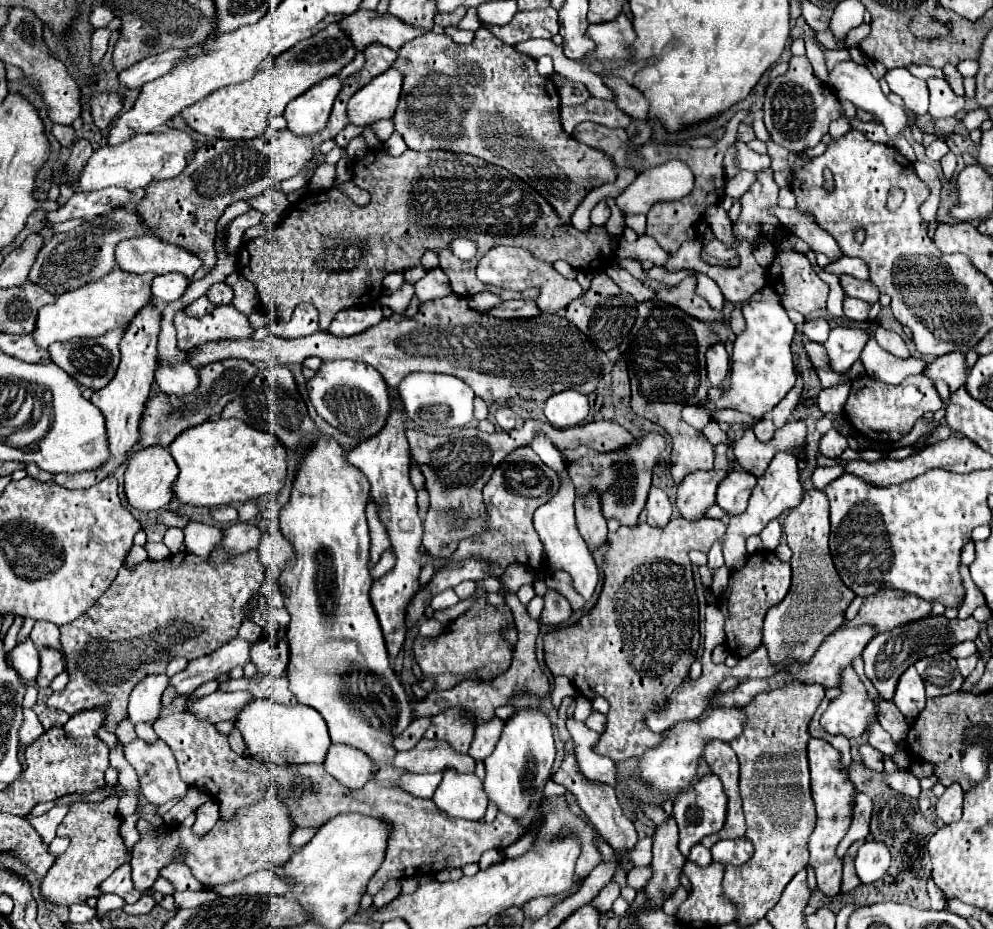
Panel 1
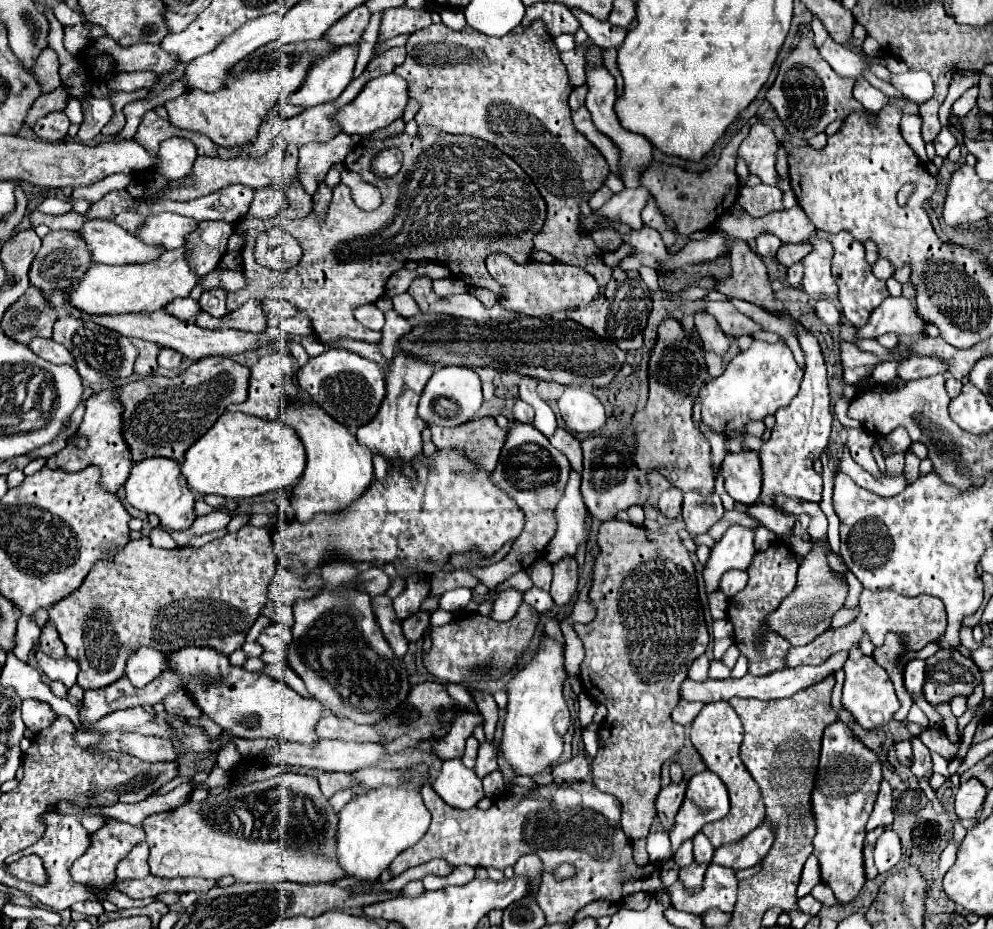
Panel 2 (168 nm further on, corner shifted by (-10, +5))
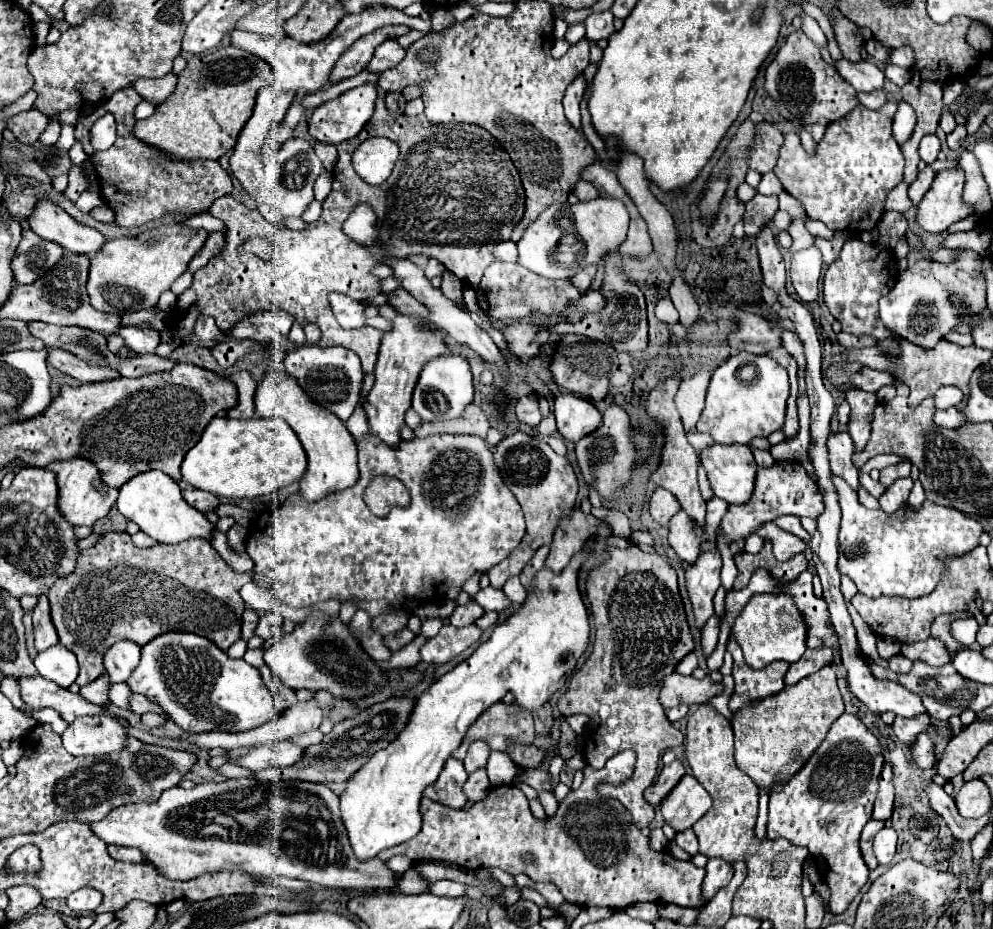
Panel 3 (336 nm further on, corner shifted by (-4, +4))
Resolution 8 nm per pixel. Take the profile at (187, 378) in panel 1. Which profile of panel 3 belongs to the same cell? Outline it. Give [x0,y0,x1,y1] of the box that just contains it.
[119,324,161,354]

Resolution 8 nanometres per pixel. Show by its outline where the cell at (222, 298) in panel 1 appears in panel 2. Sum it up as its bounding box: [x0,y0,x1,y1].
[199,287,227,317]

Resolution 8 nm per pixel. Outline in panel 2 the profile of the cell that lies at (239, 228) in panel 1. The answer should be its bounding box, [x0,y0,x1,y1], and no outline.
[249,187,287,219]

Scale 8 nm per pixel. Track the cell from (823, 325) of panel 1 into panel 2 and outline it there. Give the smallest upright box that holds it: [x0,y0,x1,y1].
[815,299,841,327]

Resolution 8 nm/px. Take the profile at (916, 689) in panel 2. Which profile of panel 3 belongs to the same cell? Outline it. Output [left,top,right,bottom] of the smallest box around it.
[889,654,913,672]

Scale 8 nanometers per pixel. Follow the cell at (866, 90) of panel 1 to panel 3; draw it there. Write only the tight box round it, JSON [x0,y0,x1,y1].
[801,14,827,48]

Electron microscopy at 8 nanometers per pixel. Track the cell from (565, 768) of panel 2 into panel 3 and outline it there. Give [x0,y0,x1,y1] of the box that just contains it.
[519,768,551,792]

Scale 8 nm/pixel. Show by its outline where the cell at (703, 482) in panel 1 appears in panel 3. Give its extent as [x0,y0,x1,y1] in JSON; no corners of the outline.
[669,510,703,564]

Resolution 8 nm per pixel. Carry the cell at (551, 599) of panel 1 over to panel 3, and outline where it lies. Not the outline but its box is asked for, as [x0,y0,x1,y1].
[547,506,612,572]

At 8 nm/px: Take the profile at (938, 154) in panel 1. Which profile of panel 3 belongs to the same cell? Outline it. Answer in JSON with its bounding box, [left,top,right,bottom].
[919,134,941,164]

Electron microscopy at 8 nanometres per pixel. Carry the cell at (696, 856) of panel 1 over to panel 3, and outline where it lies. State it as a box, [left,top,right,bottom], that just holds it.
[675,828,699,856]

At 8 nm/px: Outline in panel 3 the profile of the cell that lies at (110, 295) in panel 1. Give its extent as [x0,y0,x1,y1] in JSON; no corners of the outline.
[87,222,207,314]

